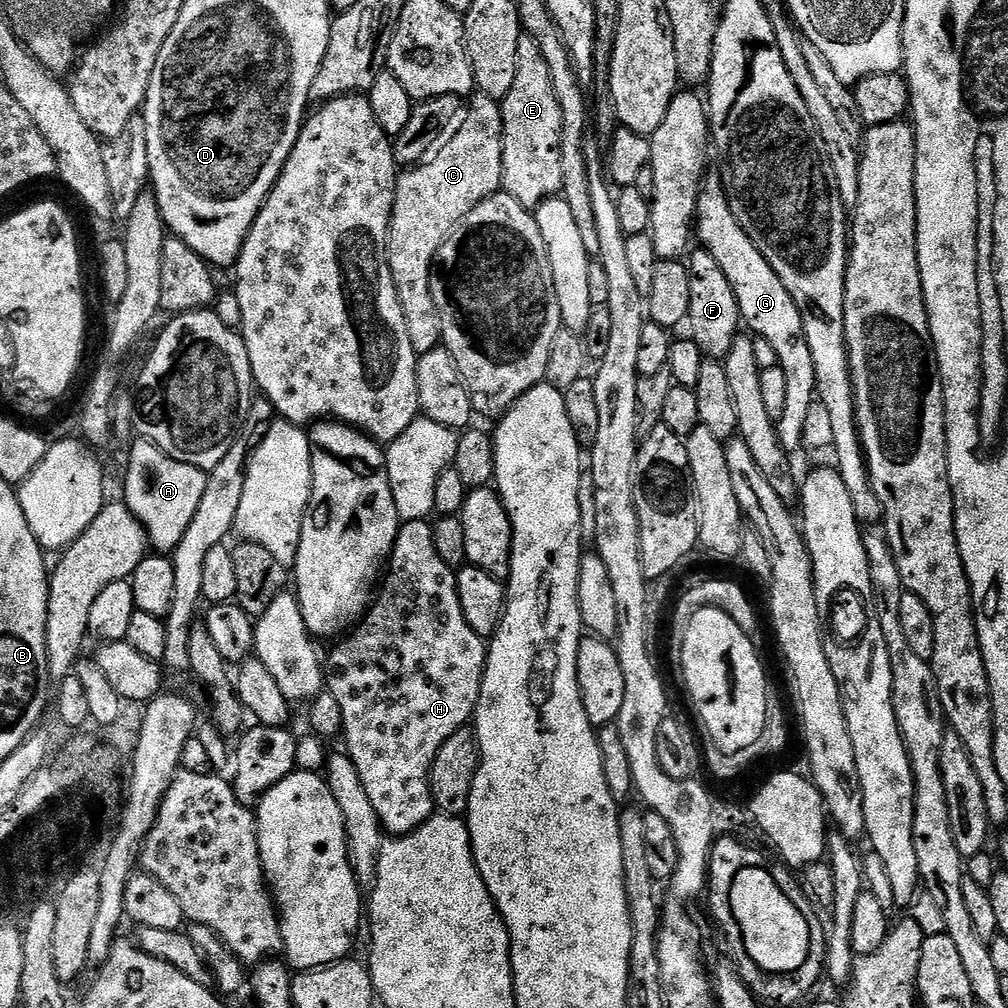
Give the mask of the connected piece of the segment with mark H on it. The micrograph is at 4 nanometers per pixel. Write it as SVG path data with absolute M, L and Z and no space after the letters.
M409 520L401 523L400 533L396 536L392 547L392 555L386 561L382 583L368 611L340 642L341 644L329 656L326 656L326 690L334 696L334 701L338 702L341 711L342 740L348 743L346 754L358 770L358 778L366 790L366 798L370 798L370 806L374 806L374 814L378 814L381 829L392 836L405 836L407 832L413 832L415 828L422 827L434 814L432 791L428 785L430 766L434 762L434 754L438 754L438 746L442 746L442 742L446 742L446 738L450 738L454 730L465 727L473 719L486 655L485 637L474 634L474 630L470 630L462 614L453 569L448 568L446 562L442 562L442 558L438 558L438 552L433 548L432 524L428 520Z

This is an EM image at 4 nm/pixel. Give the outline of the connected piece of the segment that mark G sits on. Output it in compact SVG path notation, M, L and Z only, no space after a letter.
M701 191L696 199L696 219L694 232L699 243L710 254L714 254L714 262L722 266L722 274L726 274L730 286L734 290L734 298L738 298L741 321L749 333L766 338L770 346L774 346L776 363L786 374L786 410L775 421L776 437L784 451L792 454L803 445L802 426L806 424L806 413L817 399L816 375L814 374L814 358L810 358L810 346L804 337L802 314L790 298L790 290L782 286L782 278L774 274L770 262L750 242L746 230L738 226L734 214L730 214L730 206L726 202L723 191L708 193Z

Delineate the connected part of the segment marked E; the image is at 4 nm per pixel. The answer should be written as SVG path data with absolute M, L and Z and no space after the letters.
M522 34L518 38L518 46L516 50L516 65L514 66L514 84L510 86L510 90L504 95L500 104L500 118L502 120L502 176L500 183L503 191L509 192L514 198L518 198L518 202L522 202L524 207L532 210L541 201L547 200L549 196L555 196L564 187L562 182L562 162L560 161L560 131L562 130L562 110L558 106L558 98L554 98L554 90L552 89L552 79L548 73L546 66L546 58L542 58L540 48L532 40L531 36Z

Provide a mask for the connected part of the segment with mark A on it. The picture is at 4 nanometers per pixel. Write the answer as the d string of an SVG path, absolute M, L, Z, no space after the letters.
M136 438L128 452L128 469L124 472L124 496L122 503L134 514L134 518L148 536L148 543L157 553L171 553L182 540L202 493L206 490L208 472L186 462L170 458L158 446L143 438Z

